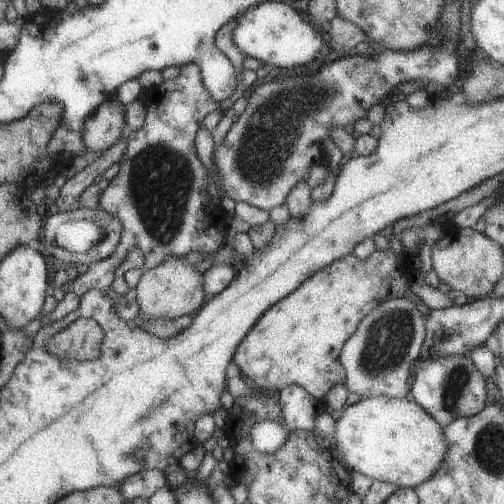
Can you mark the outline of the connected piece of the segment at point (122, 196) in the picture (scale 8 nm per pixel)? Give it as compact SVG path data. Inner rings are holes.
M237 18L225 24L216 33L215 43L234 65L238 79L237 89L227 99L215 101L210 96L210 90L204 86L200 66L196 64L182 65L180 67L181 73L177 77L166 79L164 83L147 92L145 103L148 114L146 113L145 123L142 128L132 131L126 139L127 149L122 160L119 162L120 170L110 181L108 187L101 192L99 208L105 210L110 216L118 218L121 222L120 240L118 246L108 258L89 264L86 273L79 274L74 279L72 290L79 297L90 289L104 291L107 297L111 298L118 316L126 320L133 320L134 322L139 322L140 320L137 293L136 291L132 291L125 295L119 295L111 284L115 279L116 269L123 263L131 248L139 248L143 252L145 263L141 267L141 271L145 273L161 265L167 258L183 258L188 252L210 254L222 246L221 238L213 232L215 222L212 220L212 214L208 212L210 206L212 206L212 197L215 194L208 192L208 170L206 170L206 167L202 164L198 156L197 148L195 147L195 138L198 130L202 127L202 120L204 120L207 114L227 111L238 98L244 96L244 92L246 92L248 87L242 81L242 71L245 70L242 67L244 66L242 62L244 62L247 56L233 41L233 30L236 23Z

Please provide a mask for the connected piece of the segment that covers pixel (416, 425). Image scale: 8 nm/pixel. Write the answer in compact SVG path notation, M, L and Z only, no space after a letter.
M379 396L370 399L361 399L361 401L348 406L346 410L343 411L343 415L340 419L336 420L335 427L335 444L332 448L333 452L337 454L336 448L340 449L340 452L344 454L344 460L346 461L346 469L350 470L352 473L360 473L362 475L369 476L374 481L382 481L385 483L393 484L397 488L416 488L419 484L432 478L432 475L441 467L441 464L446 458L447 452L449 451L449 444L447 443L445 432L443 431L443 426L438 424L432 416L422 408L416 401L409 397L404 397L399 399L396 397L385 397Z

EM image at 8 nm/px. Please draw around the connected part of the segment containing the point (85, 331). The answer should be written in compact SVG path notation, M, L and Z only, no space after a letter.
M82 317L49 338L47 351L61 360L93 361L101 353L103 328L98 321Z

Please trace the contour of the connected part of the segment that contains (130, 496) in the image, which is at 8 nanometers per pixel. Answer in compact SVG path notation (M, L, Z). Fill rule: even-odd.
M148 469L125 478L119 489L127 500L134 500L136 497L149 499L156 491L166 486L168 482L164 471Z

